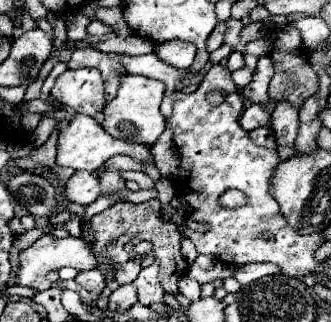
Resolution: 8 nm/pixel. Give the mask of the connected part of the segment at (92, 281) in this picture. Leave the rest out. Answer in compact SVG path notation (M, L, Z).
M100 270L80 272L78 278L76 278L76 282L78 282L84 290L88 290L88 292L92 294L92 300L94 300L94 302L98 300L98 296L100 296L100 292L104 290L104 284L106 284L106 280L104 280L104 276L102 276Z

